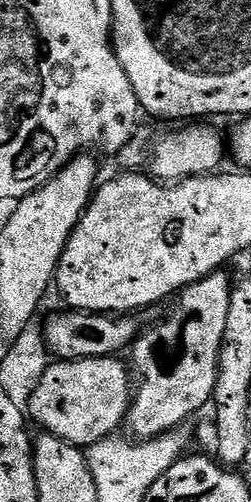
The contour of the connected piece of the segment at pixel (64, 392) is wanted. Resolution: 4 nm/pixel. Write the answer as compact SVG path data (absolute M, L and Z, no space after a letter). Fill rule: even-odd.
M107 356L51 363L28 402L26 412L29 419L47 433L79 448L92 447L111 437L117 431L115 429L123 425L132 397L129 367L118 360L117 357Z

